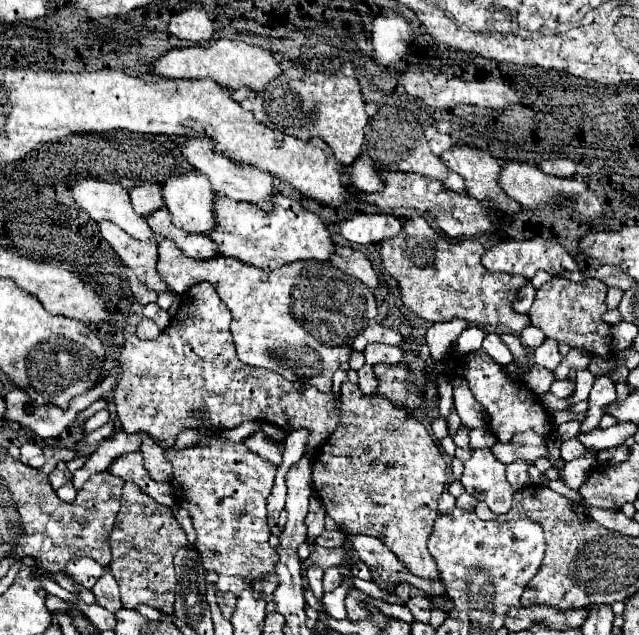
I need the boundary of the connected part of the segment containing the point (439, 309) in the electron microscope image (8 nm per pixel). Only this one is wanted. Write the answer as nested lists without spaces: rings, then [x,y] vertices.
[[[410,216],[400,234],[380,242],[380,258],[384,270],[398,282],[404,306],[428,322],[446,322],[464,318],[470,324],[506,324],[514,332],[522,332],[528,322],[514,322],[510,308],[518,290],[526,284],[520,276],[492,274],[480,264],[484,246],[478,240],[446,238],[432,230],[422,216]]]

